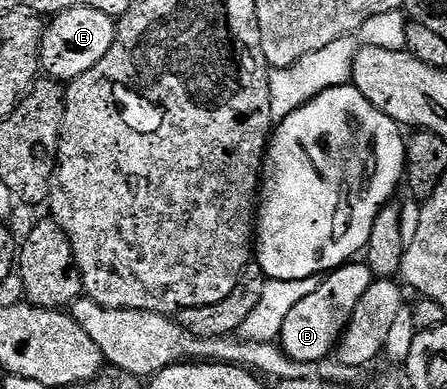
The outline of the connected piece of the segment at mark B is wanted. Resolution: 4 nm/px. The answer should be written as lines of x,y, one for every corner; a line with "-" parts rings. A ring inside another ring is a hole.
346,263
340,269
332,270
317,289
307,295
307,299
299,299
299,303
291,307
287,319
283,319
283,331
279,338
281,350
288,357
299,363
315,363
326,360
336,350
359,299
363,299
367,287
371,287
375,280
368,264
357,264

